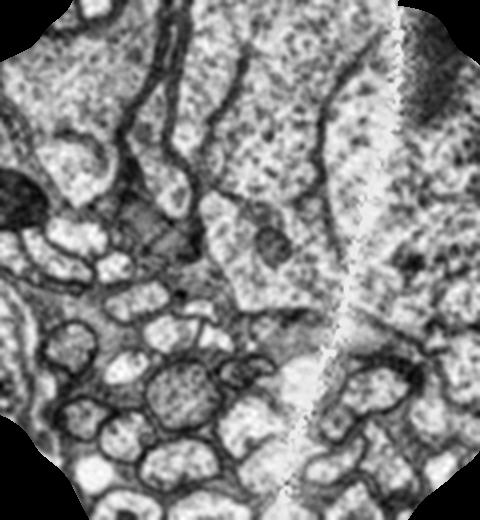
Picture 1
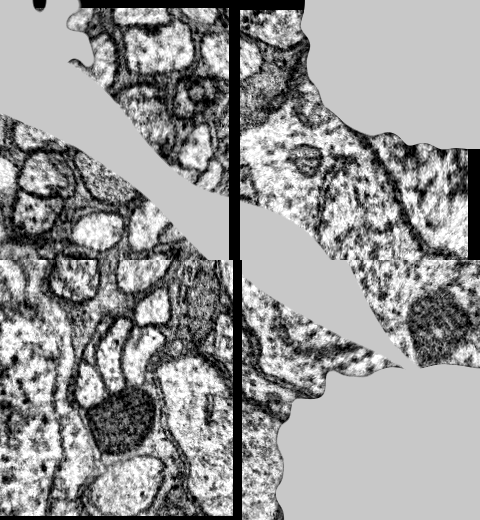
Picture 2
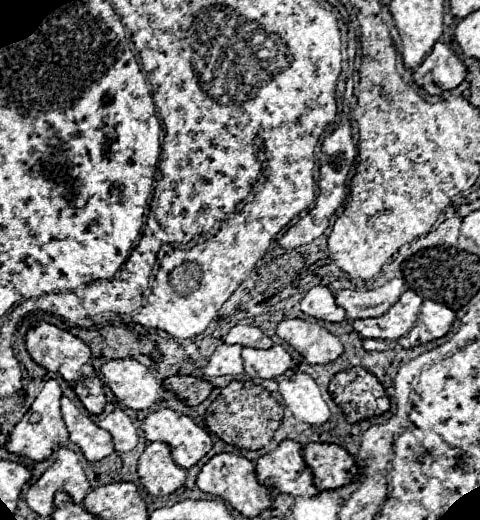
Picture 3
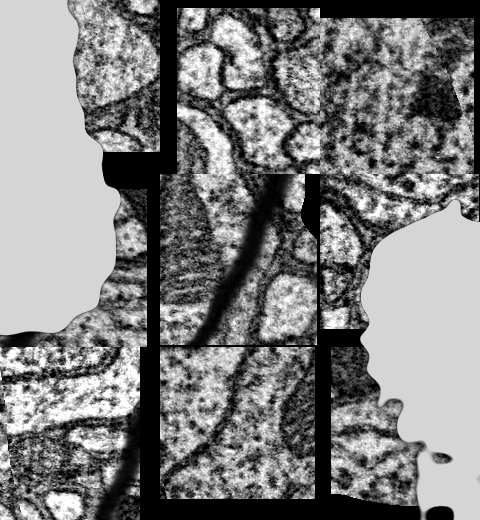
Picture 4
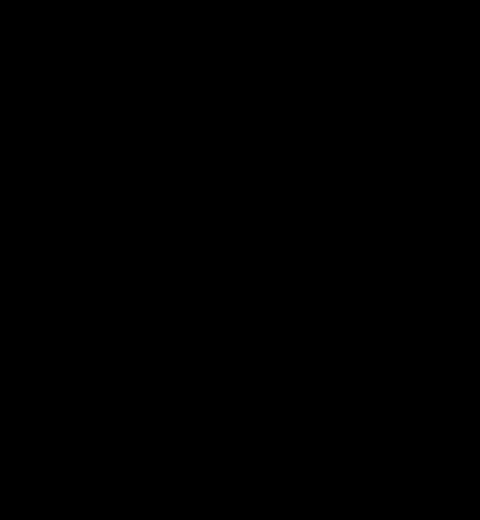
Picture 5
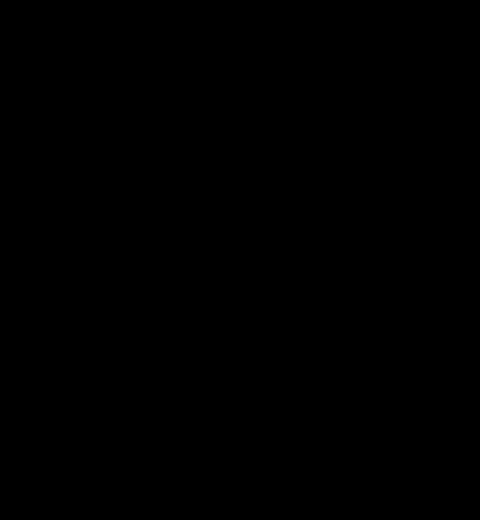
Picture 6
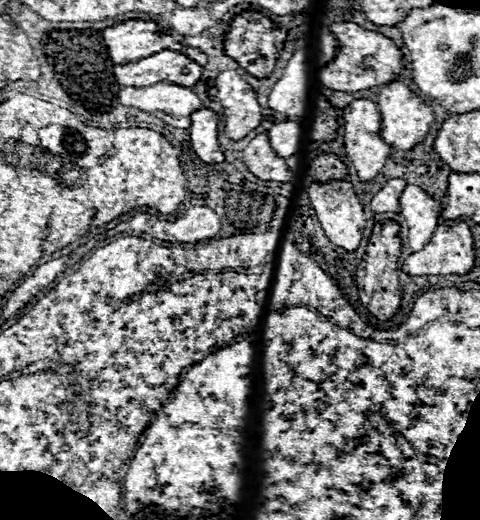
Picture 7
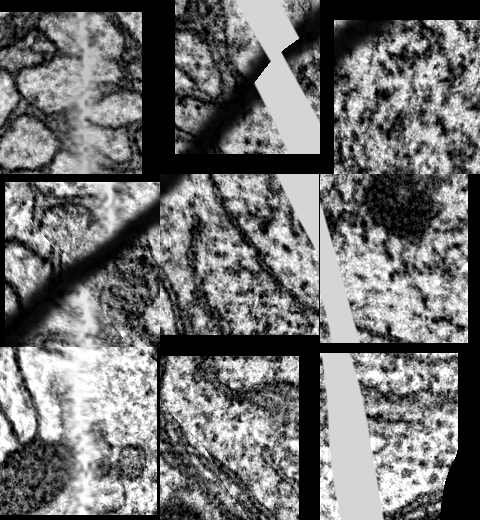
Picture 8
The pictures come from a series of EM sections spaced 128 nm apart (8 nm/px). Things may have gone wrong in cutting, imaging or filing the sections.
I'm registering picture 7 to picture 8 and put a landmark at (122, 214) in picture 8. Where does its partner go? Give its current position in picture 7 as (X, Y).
(313, 176)

